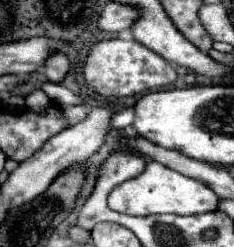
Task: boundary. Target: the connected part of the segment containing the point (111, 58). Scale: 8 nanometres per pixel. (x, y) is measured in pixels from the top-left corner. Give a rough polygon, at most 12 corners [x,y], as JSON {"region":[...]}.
{"region":[[137,40],[93,46],[85,80],[131,96],[175,82],[175,70]]}

